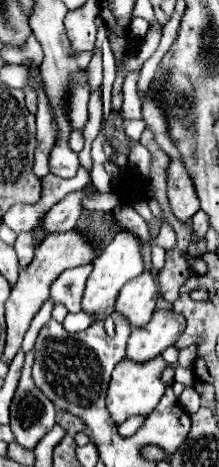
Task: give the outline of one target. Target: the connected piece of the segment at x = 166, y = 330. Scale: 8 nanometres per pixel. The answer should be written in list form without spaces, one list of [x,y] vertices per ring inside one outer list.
[[[156,310],[144,328],[134,328],[128,338],[126,358],[132,362],[148,362],[160,356],[168,346],[176,344],[186,322],[172,310]]]

